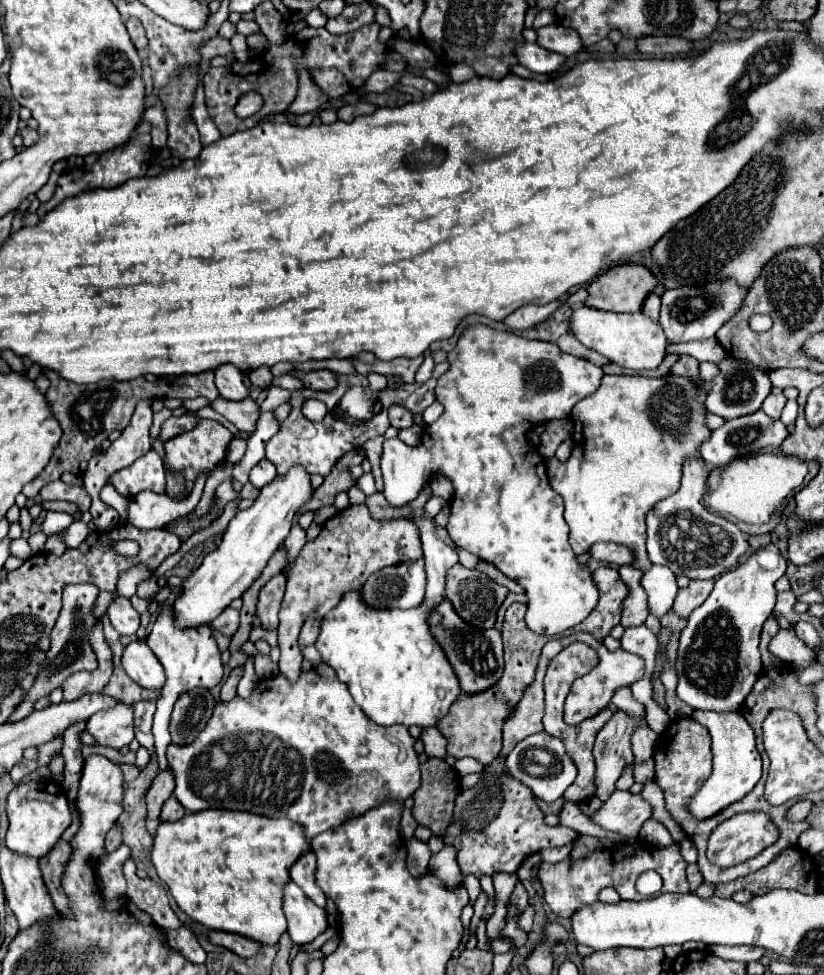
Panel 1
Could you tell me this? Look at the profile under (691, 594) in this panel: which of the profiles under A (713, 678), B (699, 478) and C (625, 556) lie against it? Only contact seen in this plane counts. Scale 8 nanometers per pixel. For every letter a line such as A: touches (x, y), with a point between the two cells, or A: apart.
A: touches (704, 600)
B: touches (702, 578)
C: apart

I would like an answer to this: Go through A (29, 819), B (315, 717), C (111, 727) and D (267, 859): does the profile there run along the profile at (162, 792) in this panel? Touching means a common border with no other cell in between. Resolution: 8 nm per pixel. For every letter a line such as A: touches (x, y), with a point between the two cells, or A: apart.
A: apart
B: touches (174, 780)
C: apart
D: touches (156, 828)

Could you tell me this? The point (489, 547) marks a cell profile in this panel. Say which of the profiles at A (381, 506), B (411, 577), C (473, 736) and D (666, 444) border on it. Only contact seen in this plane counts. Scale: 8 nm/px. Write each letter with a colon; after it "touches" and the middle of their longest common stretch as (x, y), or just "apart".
A: touches (405, 503)
B: apart
C: touches (530, 629)
D: touches (563, 507)

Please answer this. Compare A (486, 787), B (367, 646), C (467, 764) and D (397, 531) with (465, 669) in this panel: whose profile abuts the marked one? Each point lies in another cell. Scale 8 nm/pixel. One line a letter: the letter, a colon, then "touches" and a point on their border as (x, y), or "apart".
A: apart
B: touches (442, 647)
C: apart
D: apart

